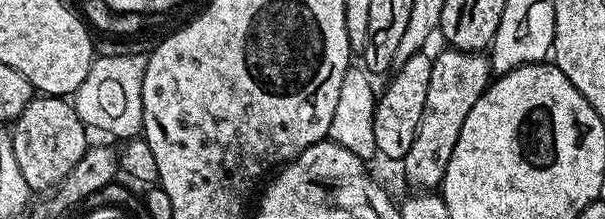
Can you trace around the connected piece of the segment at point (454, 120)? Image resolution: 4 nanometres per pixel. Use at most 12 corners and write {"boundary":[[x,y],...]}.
{"boundary":[[442,48],[400,159],[418,192],[439,189],[460,128],[492,81],[490,59]]}

